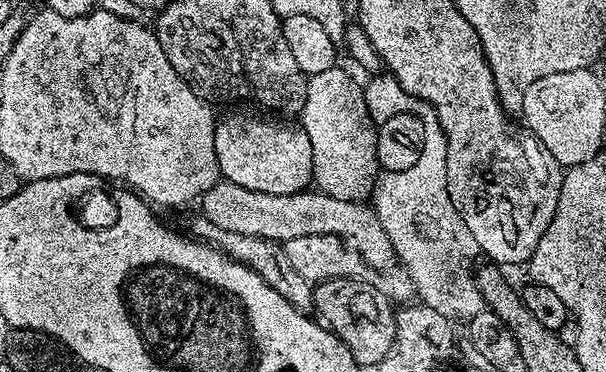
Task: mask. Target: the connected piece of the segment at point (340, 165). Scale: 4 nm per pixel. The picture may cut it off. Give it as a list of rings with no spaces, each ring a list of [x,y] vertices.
[[[335,65],[323,73],[308,76],[307,101],[303,105],[299,116],[300,126],[305,128],[307,137],[311,137],[311,153],[313,154],[313,177],[316,190],[322,191],[327,197],[335,197],[339,201],[360,203],[368,200],[373,191],[371,206],[379,217],[387,237],[391,237],[398,260],[405,262],[404,270],[411,276],[411,282],[416,294],[421,295],[420,302],[424,306],[435,309],[435,313],[443,313],[450,321],[468,321],[485,307],[485,296],[475,278],[473,262],[482,249],[475,239],[475,233],[467,227],[467,221],[455,209],[451,201],[448,185],[448,161],[444,150],[439,149],[433,141],[426,142],[423,153],[411,169],[402,171],[386,171],[379,176],[377,161],[377,129],[395,116],[410,114],[415,106],[415,100],[409,95],[396,78],[388,73],[372,76],[367,82],[365,93],[361,87],[341,68]]]

